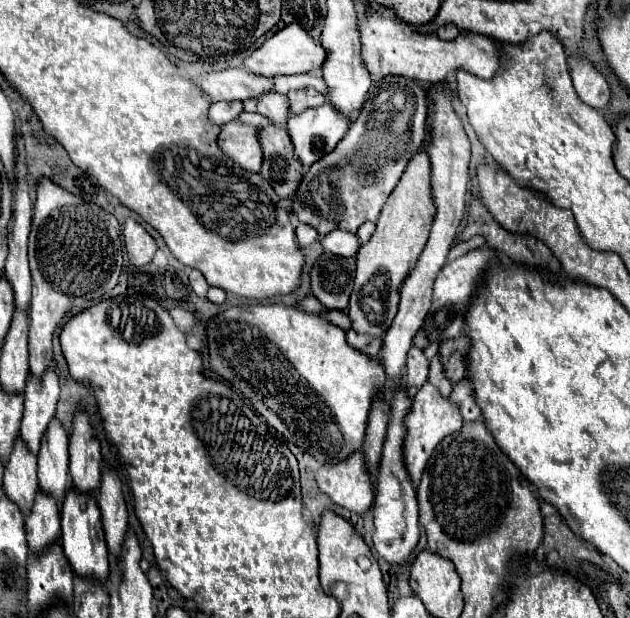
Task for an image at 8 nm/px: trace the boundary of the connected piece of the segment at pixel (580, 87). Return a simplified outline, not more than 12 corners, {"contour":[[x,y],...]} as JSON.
{"contour":[[585,56],[569,60],[577,96],[603,110],[609,86]]}

